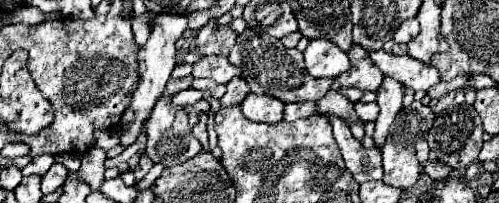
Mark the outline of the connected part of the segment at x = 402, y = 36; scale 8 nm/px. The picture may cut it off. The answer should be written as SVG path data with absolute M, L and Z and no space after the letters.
M411 17L411 19L405 19L405 21L399 25L399 29L397 29L395 35L393 35L393 41L397 41L397 43L407 43L407 41L411 41L417 33L419 33L419 23L417 23L415 17Z

